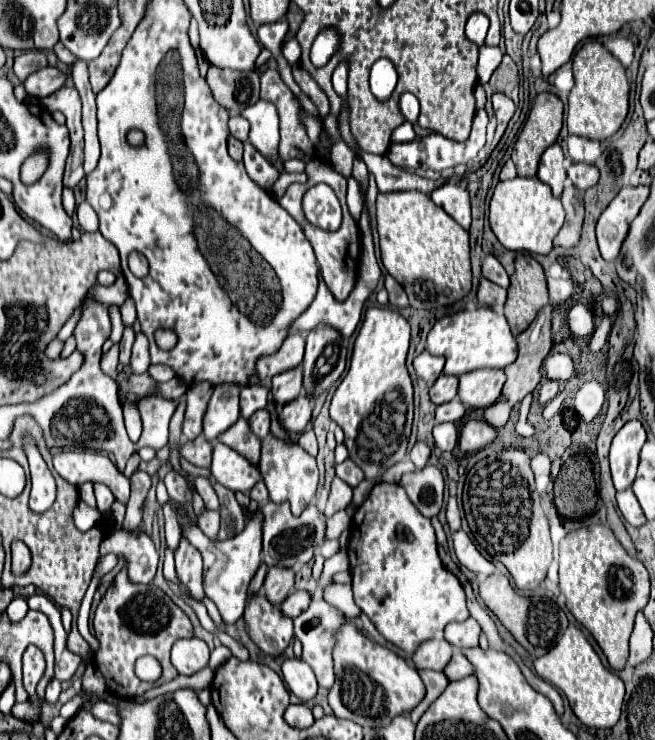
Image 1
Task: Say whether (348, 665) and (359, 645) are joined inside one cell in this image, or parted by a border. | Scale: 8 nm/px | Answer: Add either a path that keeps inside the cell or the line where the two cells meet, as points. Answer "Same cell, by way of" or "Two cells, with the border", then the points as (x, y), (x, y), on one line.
Same cell, by way of (353, 655)

